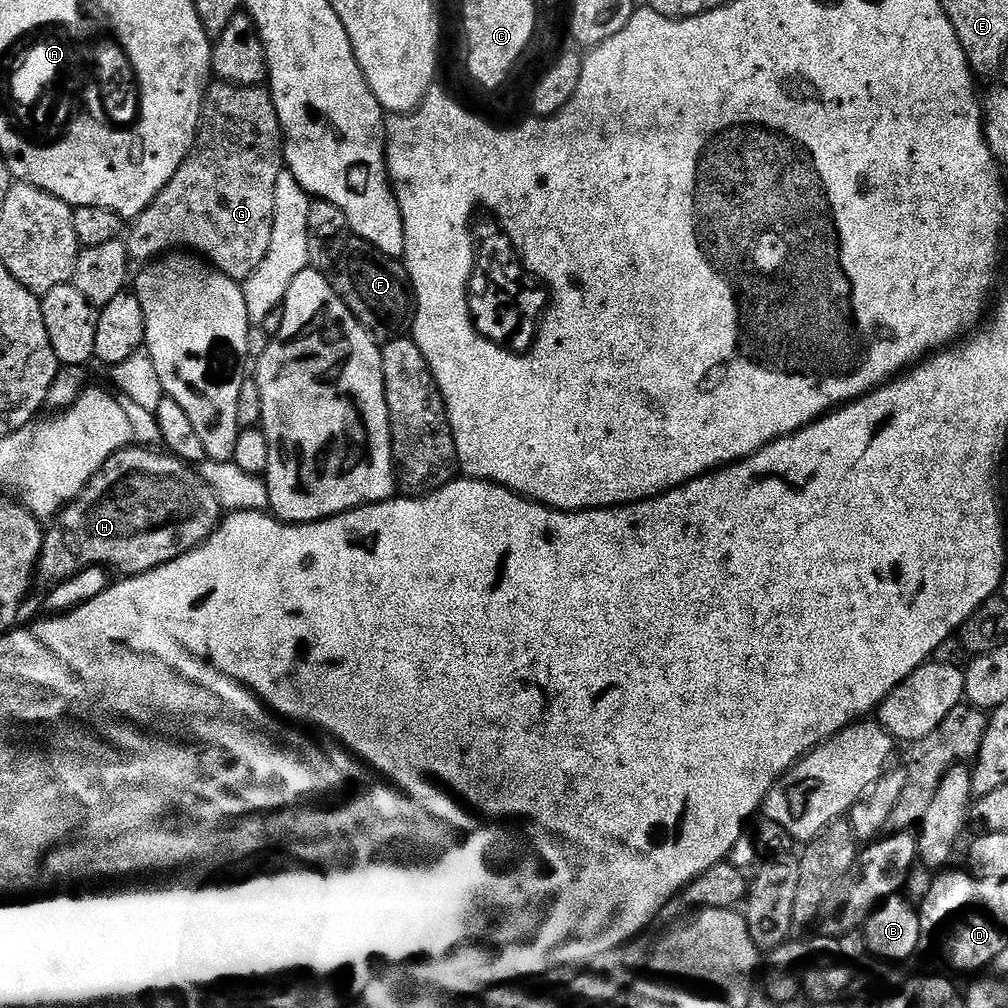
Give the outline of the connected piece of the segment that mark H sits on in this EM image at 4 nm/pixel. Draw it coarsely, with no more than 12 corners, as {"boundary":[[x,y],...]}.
{"boundary":[[119,448],[47,525],[39,579],[121,577],[197,548],[215,487]]}

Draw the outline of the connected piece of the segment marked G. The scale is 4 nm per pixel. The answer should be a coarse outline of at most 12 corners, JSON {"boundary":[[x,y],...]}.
{"boundary":[[213,83],[129,257],[179,244],[233,280],[270,250],[284,131],[267,87]]}

